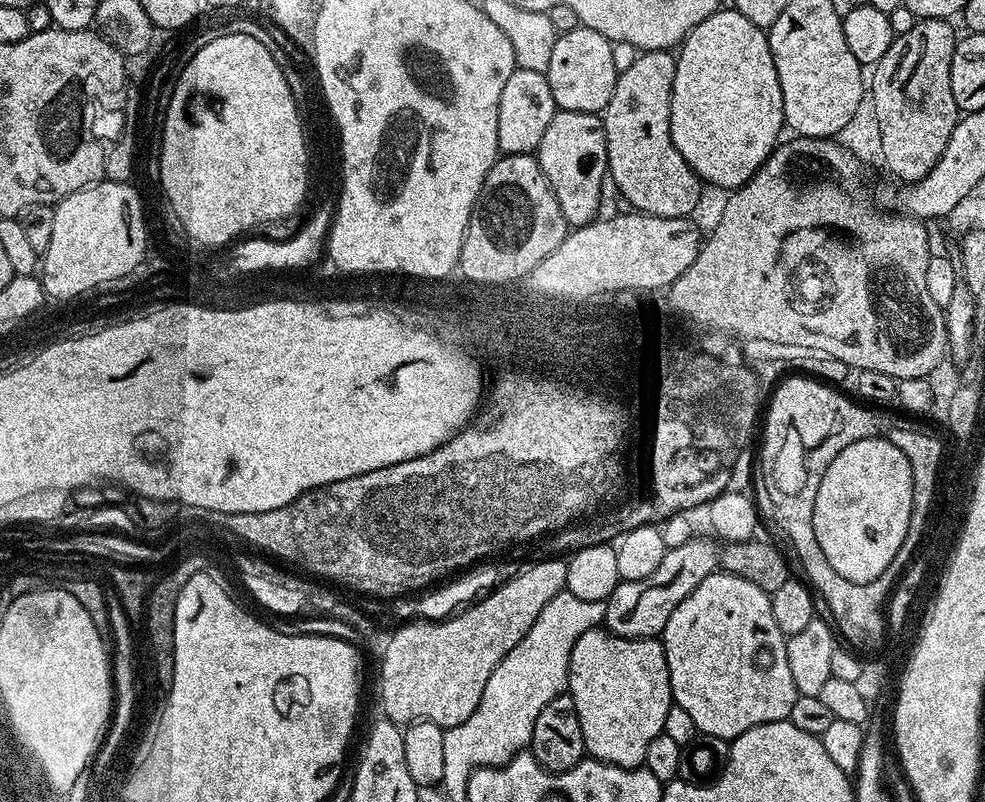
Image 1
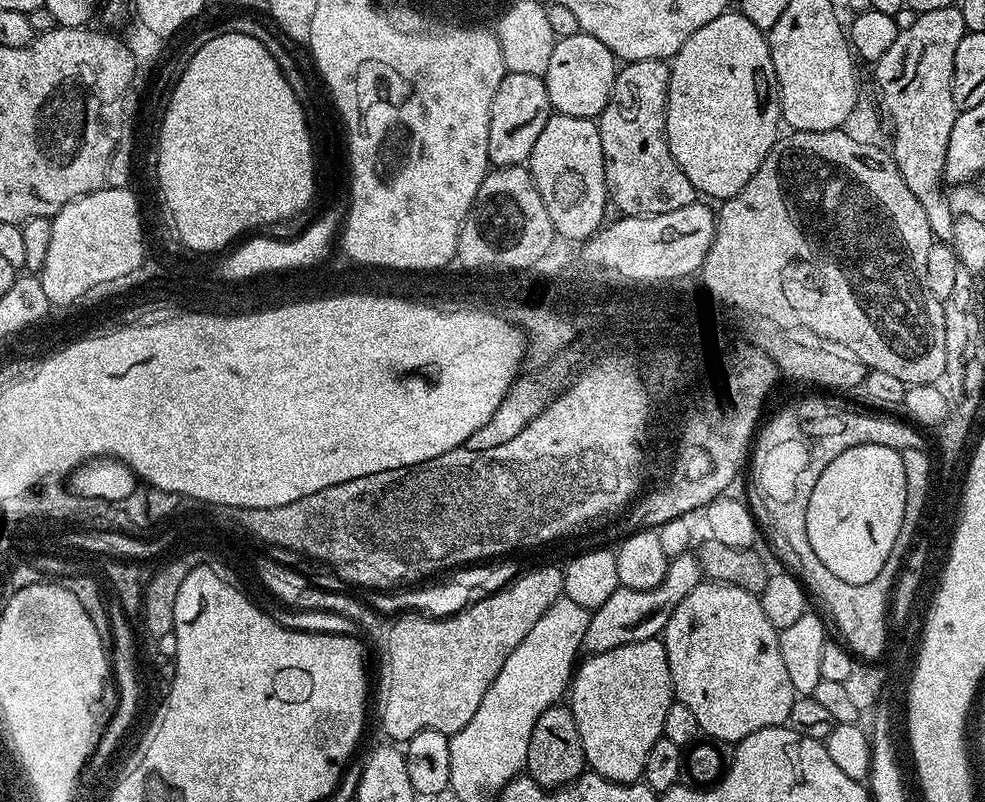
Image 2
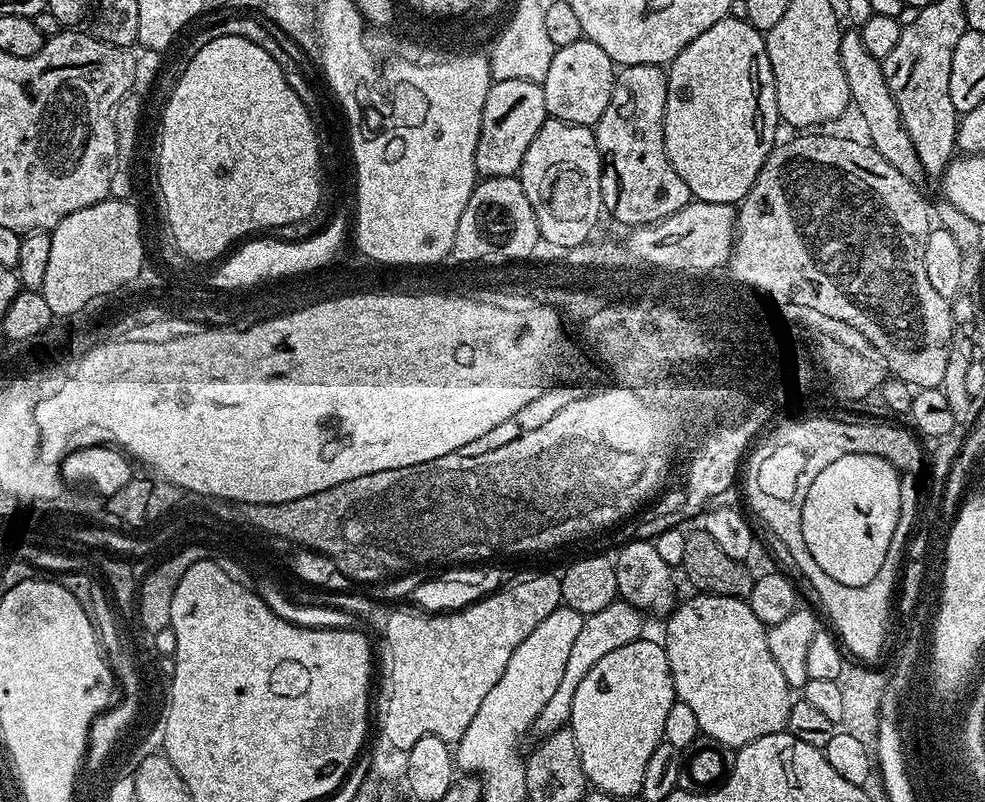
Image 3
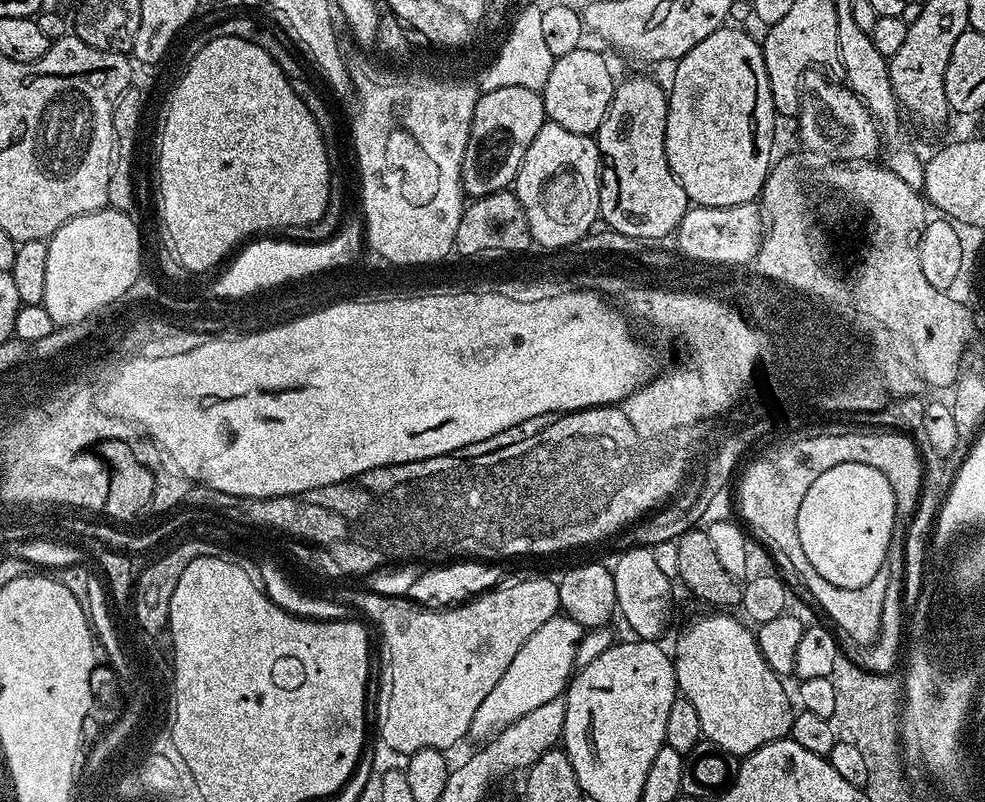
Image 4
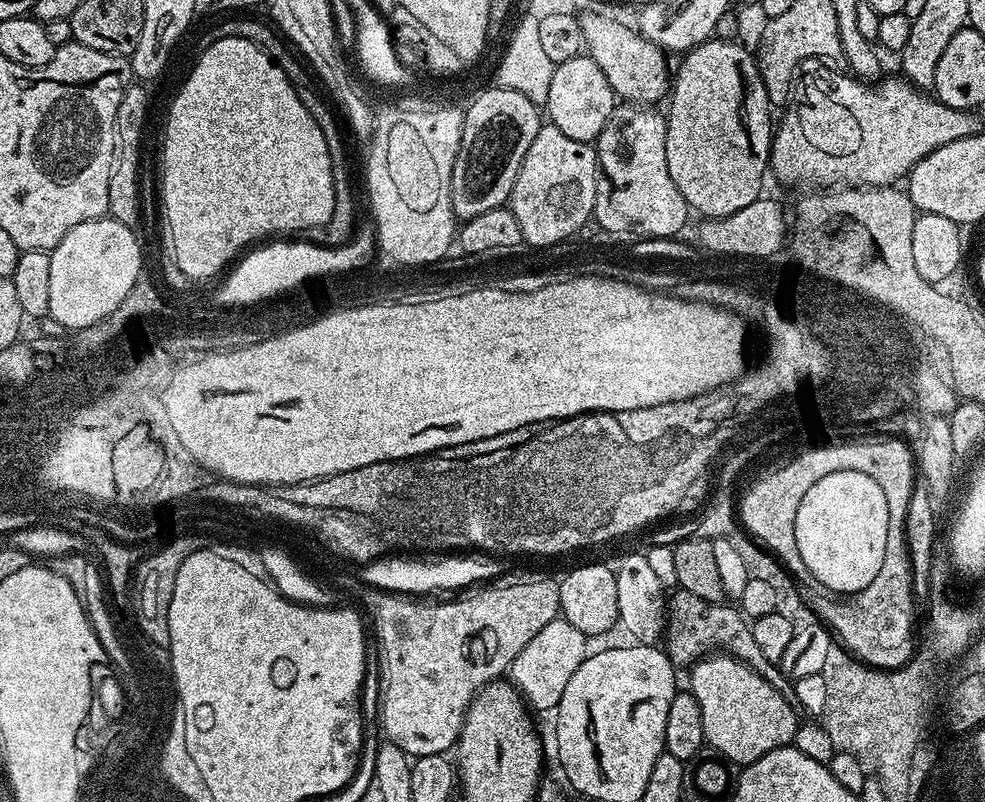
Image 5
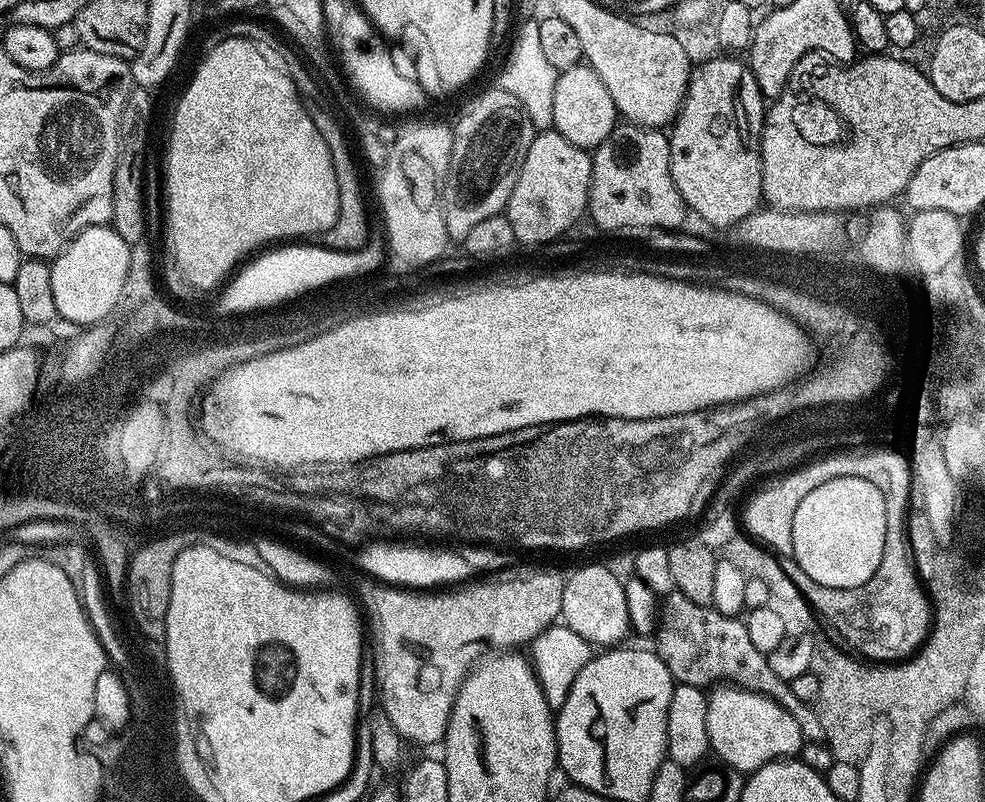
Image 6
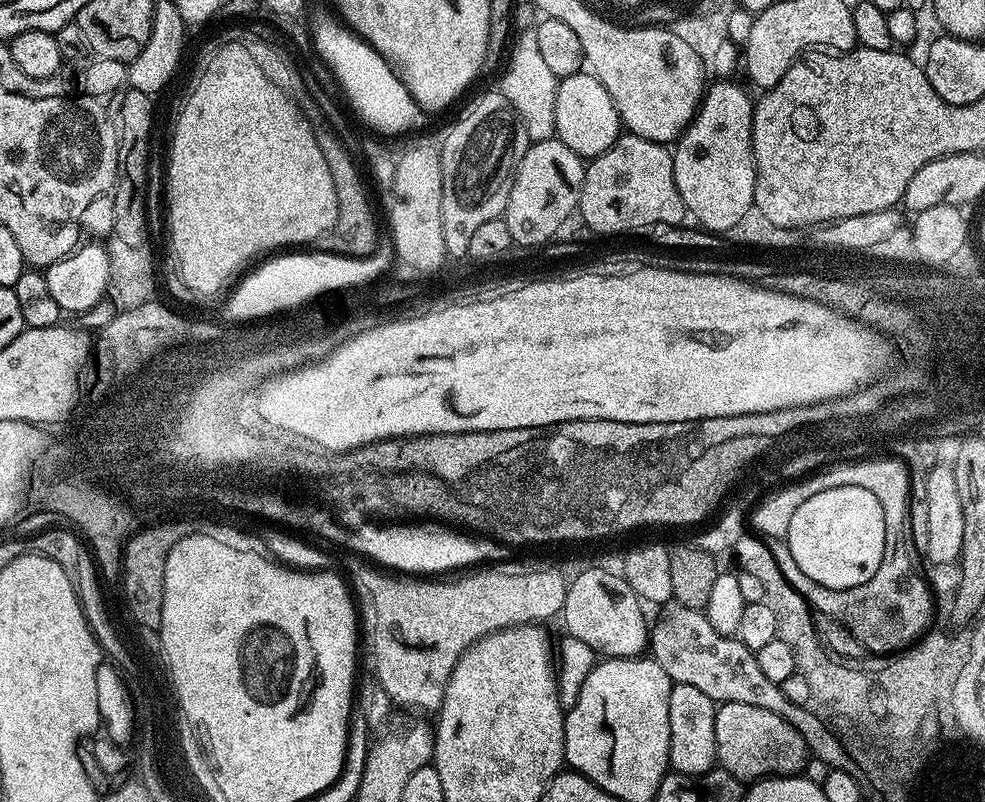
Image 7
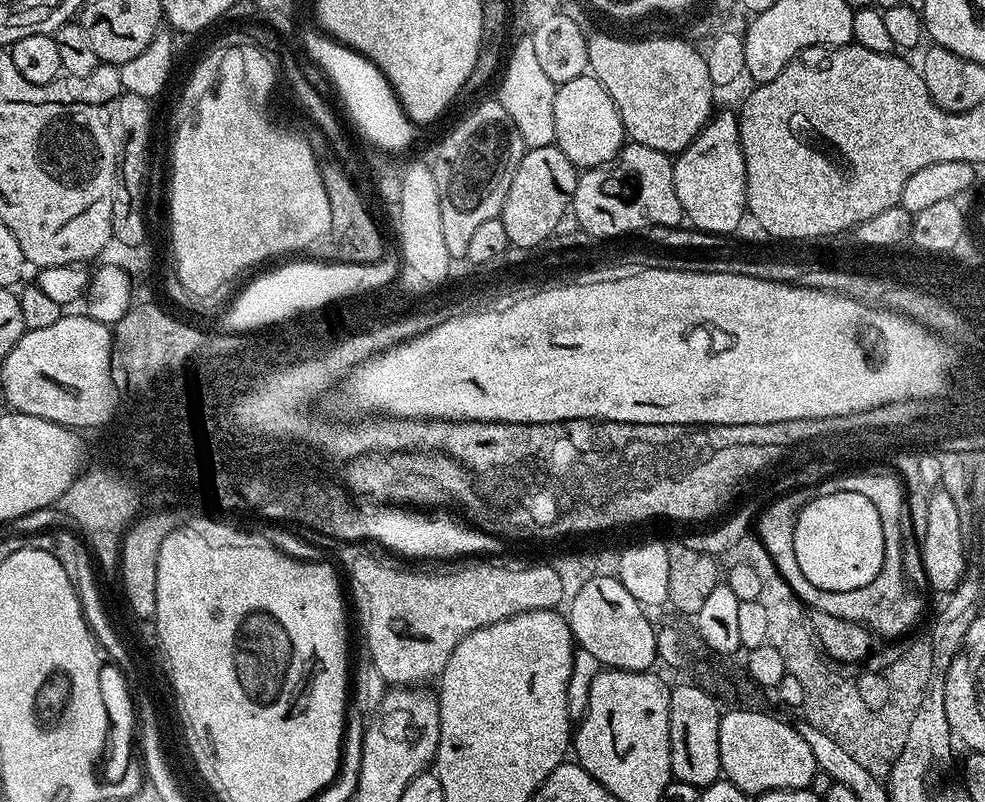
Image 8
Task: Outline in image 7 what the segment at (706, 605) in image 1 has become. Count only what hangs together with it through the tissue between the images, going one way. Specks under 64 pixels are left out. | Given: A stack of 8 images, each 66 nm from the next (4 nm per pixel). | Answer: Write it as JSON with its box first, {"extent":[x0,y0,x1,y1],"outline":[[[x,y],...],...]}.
{"extent":[714,703,810,782],"outline":[[[721,703],[714,718],[714,738],[719,767],[745,782],[763,780],[765,776],[797,775],[810,759],[802,735],[786,722],[786,718],[759,706]]]}

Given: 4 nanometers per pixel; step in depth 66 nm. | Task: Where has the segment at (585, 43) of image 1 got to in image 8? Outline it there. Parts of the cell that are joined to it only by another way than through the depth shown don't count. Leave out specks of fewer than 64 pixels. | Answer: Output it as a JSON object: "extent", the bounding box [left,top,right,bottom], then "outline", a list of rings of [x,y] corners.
{"extent":[554,74,626,170],"outline":[[[585,74],[559,85],[554,98],[555,145],[577,169],[587,170],[611,164],[626,143],[622,118],[610,94],[595,76]]]}

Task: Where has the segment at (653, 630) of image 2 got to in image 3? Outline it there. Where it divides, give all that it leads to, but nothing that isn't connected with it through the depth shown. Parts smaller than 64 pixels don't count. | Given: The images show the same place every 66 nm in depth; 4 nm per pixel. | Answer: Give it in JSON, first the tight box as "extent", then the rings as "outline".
{"extent":[534,598,645,737],"outline":[[[617,598],[610,602],[610,606],[602,606],[594,614],[584,618],[582,630],[578,633],[578,638],[574,638],[574,643],[566,661],[566,670],[562,674],[562,682],[558,682],[558,690],[554,690],[554,698],[546,702],[542,714],[538,714],[534,725],[535,731],[540,731],[539,735],[545,737],[560,728],[565,727],[572,719],[572,707],[574,706],[574,690],[578,690],[578,682],[590,674],[594,662],[599,662],[610,654],[610,650],[619,650],[621,646],[626,646],[630,642],[641,639],[644,632],[645,613],[630,605],[624,599]]]}

